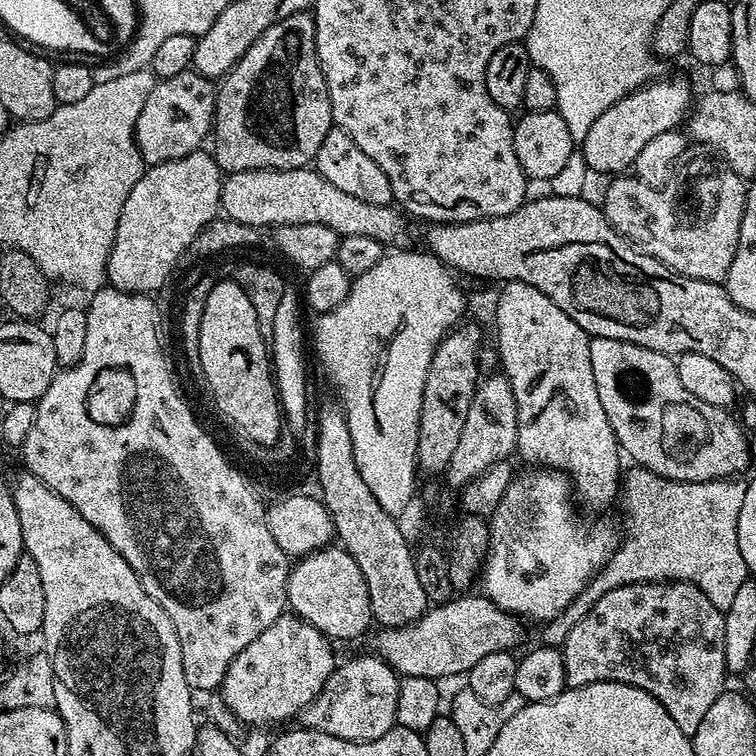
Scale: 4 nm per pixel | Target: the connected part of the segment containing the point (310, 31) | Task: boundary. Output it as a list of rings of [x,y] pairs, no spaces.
[[[311,11],[290,14],[290,18],[282,18],[282,22],[274,22],[270,30],[266,30],[253,42],[250,50],[242,54],[242,58],[235,64],[231,72],[219,81],[216,94],[216,118],[214,121],[214,140],[216,136],[216,148],[214,155],[216,164],[225,173],[245,172],[246,170],[258,170],[259,168],[302,168],[311,165],[315,161],[326,134],[333,127],[332,107],[330,106],[330,94],[326,86],[326,78],[322,74],[322,66],[316,49],[316,18]]]

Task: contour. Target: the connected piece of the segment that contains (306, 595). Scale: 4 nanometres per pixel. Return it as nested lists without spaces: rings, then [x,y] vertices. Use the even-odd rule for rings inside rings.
[[[329,546],[297,559],[288,574],[287,607],[333,642],[356,640],[374,621],[366,578],[346,549]]]

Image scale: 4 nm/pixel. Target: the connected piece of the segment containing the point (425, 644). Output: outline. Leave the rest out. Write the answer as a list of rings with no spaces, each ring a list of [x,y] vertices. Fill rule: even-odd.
[[[460,594],[457,600],[429,607],[420,619],[401,628],[380,628],[375,651],[401,677],[425,676],[439,681],[440,676],[460,676],[477,666],[486,654],[516,650],[524,640],[525,621],[502,610],[482,594]]]

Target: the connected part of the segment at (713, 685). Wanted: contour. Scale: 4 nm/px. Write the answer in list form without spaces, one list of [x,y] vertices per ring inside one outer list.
[[[650,581],[645,584],[619,586],[616,590],[610,590],[608,594],[603,594],[602,598],[594,603],[593,608],[586,614],[586,618],[582,619],[582,622],[566,636],[562,653],[565,664],[565,682],[568,688],[590,686],[594,682],[618,682],[626,686],[634,686],[638,690],[646,690],[646,694],[658,698],[658,702],[662,702],[662,706],[666,706],[666,714],[670,714],[670,718],[674,718],[674,722],[678,722],[678,730],[682,730],[682,734],[686,734],[690,738],[698,730],[698,726],[702,726],[702,718],[706,718],[706,710],[710,710],[710,706],[714,706],[714,702],[726,688],[724,676],[726,677],[728,667],[724,653],[724,612],[714,606],[713,602],[706,598],[706,594],[698,586],[692,585],[690,581],[669,583]]]

